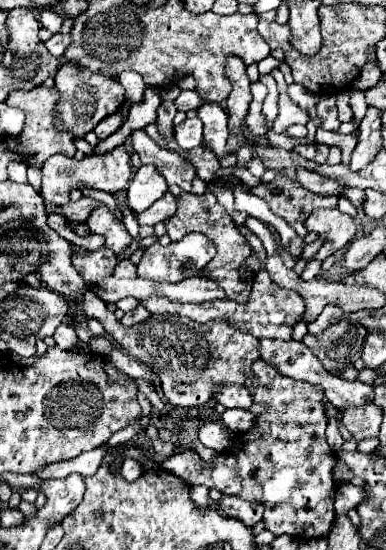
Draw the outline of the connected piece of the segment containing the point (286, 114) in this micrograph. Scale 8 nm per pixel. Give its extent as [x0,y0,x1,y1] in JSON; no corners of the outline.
[273,69,309,133]

